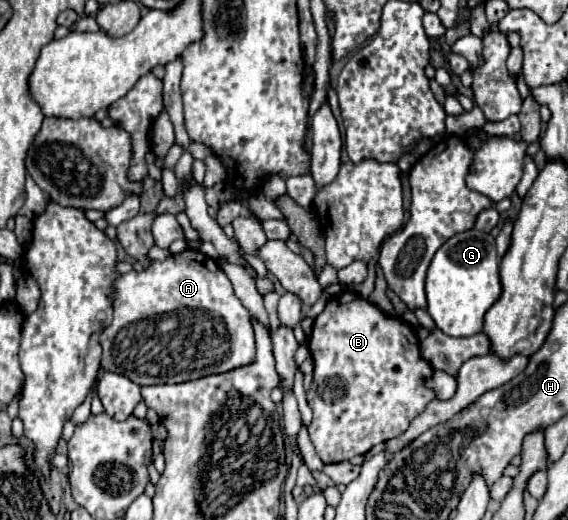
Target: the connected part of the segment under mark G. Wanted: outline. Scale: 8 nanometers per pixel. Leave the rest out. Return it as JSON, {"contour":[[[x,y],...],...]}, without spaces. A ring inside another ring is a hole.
{"contour":[[[478,229],[456,233],[436,251],[426,275],[426,309],[442,333],[452,337],[480,333],[484,313],[500,299],[500,295],[502,283],[498,275],[498,255],[490,233]]]}

